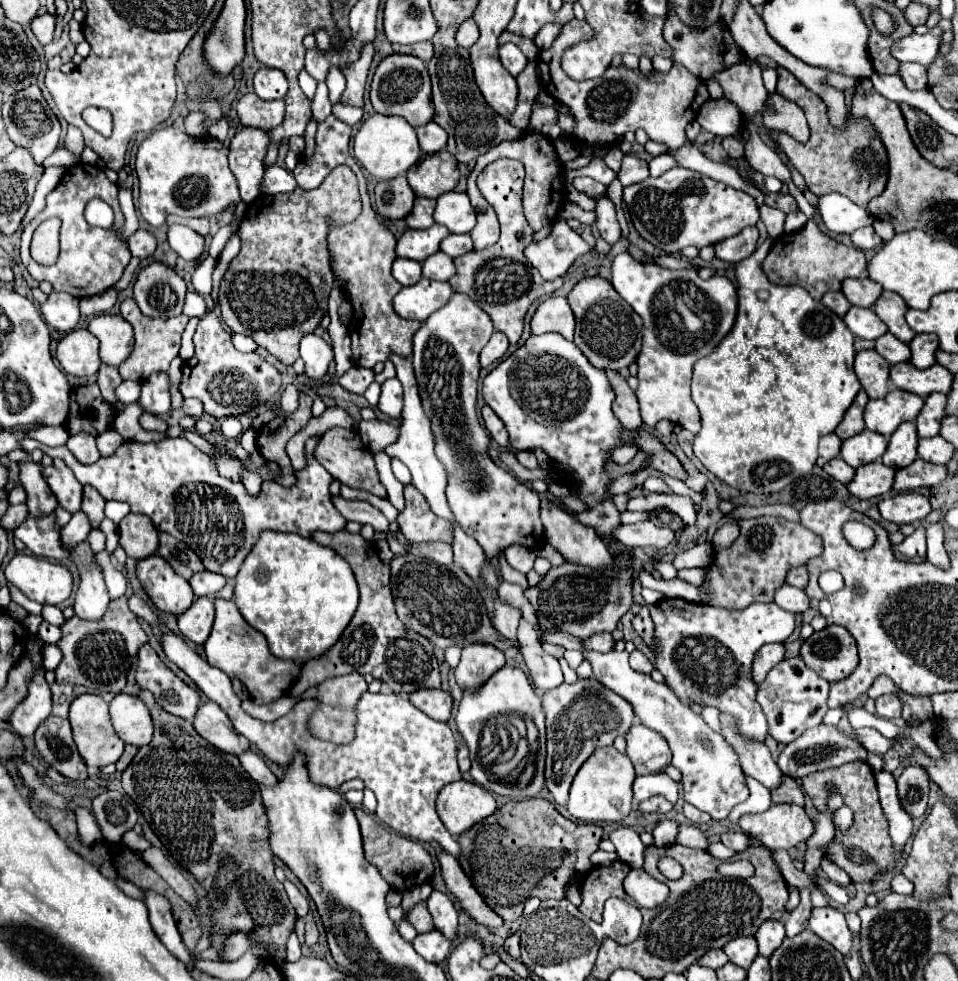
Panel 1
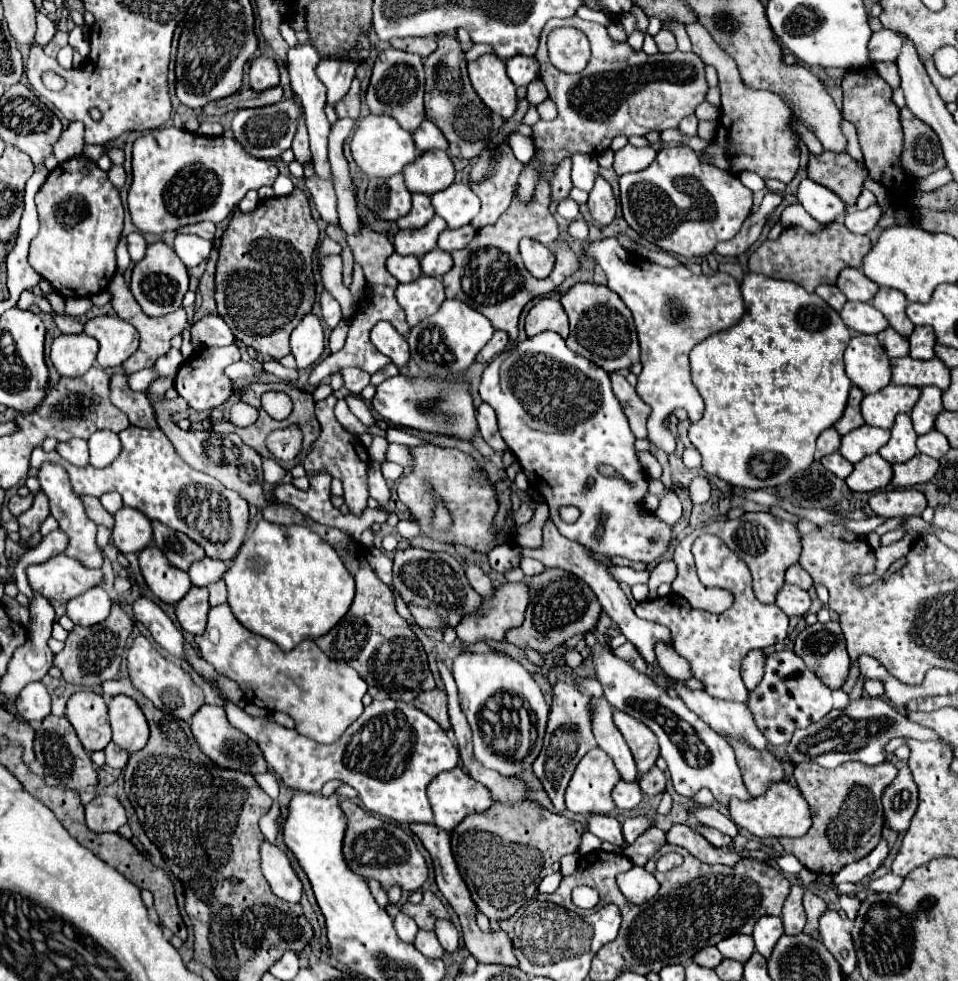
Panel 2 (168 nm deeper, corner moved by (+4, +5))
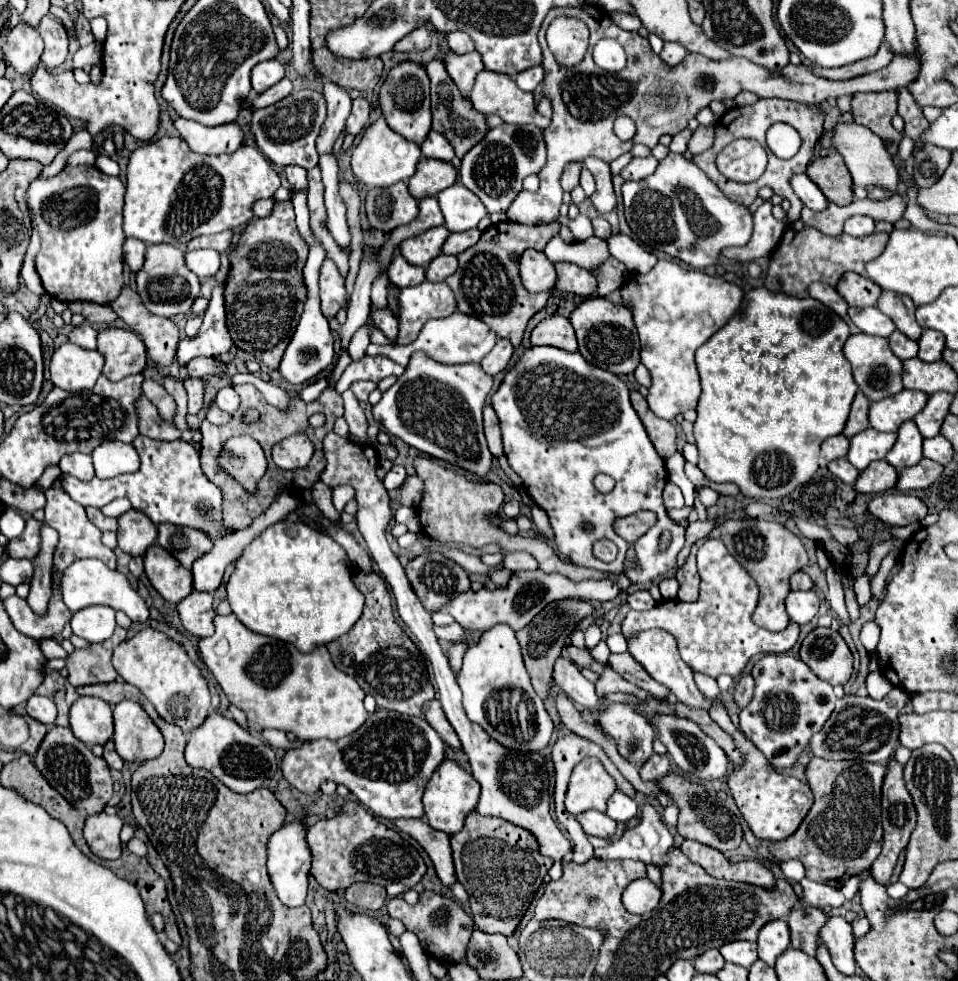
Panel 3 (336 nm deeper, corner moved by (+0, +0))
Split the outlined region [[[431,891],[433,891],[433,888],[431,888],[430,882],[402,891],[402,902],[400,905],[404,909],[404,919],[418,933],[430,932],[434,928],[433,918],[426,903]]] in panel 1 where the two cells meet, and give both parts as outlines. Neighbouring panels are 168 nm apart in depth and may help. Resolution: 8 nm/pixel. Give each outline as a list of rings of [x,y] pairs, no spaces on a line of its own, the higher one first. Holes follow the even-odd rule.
[[[426,882],[424,884],[420,884],[419,887],[412,887],[406,889],[406,891],[402,891],[402,902],[401,908],[404,909],[404,913],[406,914],[407,911],[410,911],[411,907],[414,907],[414,904],[426,901],[429,898],[431,891],[430,882]]]
[[[426,901],[414,904],[414,907],[411,907],[410,911],[407,911],[404,915],[404,919],[418,933],[430,932],[434,928],[433,918],[428,910]]]

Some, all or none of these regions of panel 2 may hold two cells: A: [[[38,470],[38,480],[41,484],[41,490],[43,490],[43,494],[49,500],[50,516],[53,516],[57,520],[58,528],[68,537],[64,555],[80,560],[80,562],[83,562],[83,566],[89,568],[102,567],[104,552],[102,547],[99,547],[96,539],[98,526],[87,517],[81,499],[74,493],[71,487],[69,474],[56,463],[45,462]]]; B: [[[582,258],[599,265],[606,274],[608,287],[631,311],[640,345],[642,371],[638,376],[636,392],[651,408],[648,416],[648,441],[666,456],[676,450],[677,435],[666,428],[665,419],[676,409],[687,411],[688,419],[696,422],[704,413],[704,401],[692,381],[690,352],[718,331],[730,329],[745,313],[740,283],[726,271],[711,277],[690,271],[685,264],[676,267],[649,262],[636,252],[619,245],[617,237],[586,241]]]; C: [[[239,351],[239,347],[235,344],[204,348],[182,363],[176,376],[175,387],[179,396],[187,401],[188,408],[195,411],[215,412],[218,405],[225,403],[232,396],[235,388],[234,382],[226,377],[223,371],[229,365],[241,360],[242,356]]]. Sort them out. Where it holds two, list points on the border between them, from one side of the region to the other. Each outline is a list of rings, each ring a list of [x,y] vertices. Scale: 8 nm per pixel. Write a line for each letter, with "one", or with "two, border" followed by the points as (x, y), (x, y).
A: one
B: one
C: one

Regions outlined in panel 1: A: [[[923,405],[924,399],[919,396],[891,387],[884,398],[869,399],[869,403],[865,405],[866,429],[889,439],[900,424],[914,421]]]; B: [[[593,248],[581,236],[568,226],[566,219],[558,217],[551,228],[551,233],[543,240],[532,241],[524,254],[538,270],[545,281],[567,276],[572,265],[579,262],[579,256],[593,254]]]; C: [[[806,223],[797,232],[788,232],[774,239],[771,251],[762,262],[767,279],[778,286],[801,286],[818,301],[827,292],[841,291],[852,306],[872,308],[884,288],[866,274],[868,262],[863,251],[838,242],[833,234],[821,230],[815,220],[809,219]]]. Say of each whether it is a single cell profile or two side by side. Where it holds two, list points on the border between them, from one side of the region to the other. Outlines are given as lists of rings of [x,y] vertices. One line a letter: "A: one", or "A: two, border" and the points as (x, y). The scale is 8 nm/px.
A: one
B: one
C: two, border (865, 274), (847, 277), (841, 283), (841, 290)

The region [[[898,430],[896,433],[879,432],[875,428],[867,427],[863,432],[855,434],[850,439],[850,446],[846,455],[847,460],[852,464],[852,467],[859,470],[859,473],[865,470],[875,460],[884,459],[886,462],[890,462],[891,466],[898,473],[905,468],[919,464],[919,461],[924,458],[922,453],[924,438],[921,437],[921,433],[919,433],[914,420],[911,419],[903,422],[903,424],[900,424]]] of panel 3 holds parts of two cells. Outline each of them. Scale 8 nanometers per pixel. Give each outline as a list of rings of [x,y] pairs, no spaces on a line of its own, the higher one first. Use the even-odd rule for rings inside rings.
[[[912,419],[900,424],[898,430],[896,432],[897,440],[891,450],[887,452],[884,460],[890,462],[895,471],[900,473],[905,468],[919,464],[919,461],[924,458],[922,453],[924,438],[921,437],[921,433]]]
[[[867,427],[863,432],[852,436],[846,458],[860,473],[871,462],[885,459],[896,440],[897,434],[894,432],[879,432]]]

